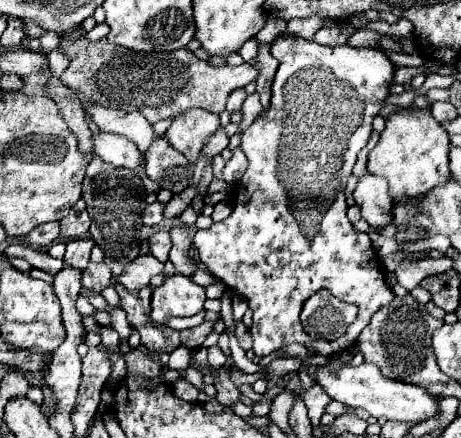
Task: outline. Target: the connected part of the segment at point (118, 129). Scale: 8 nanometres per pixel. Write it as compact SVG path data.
M95 102L83 104L85 114L101 128L101 132L111 132L111 134L123 134L129 140L133 140L141 152L145 152L155 140L155 132L147 120L139 112L123 112L115 108L107 108Z

